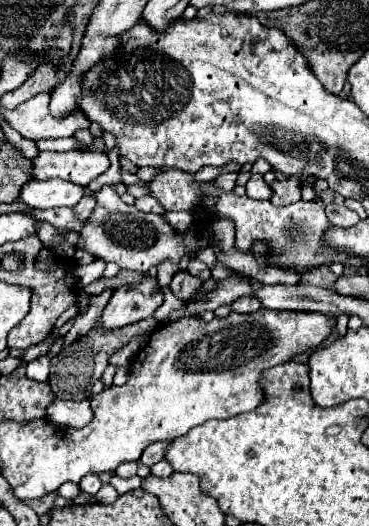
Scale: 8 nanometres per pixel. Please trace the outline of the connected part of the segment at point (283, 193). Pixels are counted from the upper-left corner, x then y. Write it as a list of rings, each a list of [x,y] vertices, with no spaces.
[[[293,174],[287,180],[275,180],[271,184],[271,202],[275,206],[287,206],[293,204],[297,200],[301,200],[301,188],[303,188],[303,176],[301,174]]]

